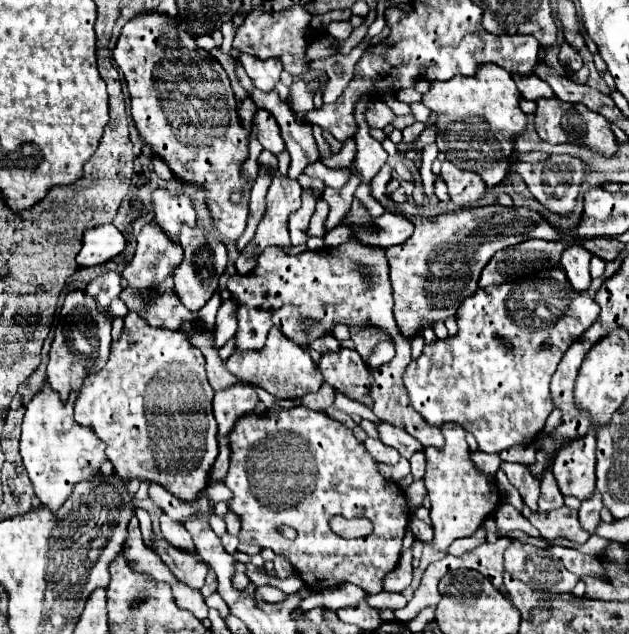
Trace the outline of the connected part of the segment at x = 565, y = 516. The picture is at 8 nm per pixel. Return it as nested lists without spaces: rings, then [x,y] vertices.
[[[567,506],[543,514],[523,508],[523,516],[541,532],[543,538],[567,538],[579,544],[589,540],[589,532],[585,532],[577,520],[577,510],[571,510]]]

